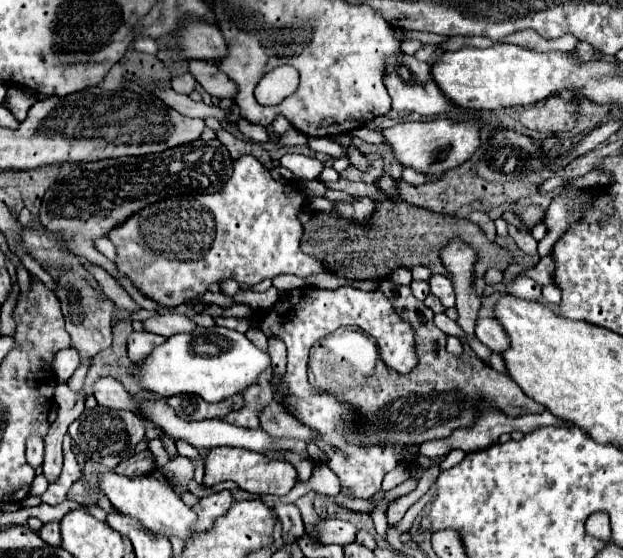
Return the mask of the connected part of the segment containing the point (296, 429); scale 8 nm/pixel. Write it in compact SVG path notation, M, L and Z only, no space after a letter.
M279 400L268 405L259 417L260 427L274 437L301 440L306 443L320 440L320 435L288 414Z

